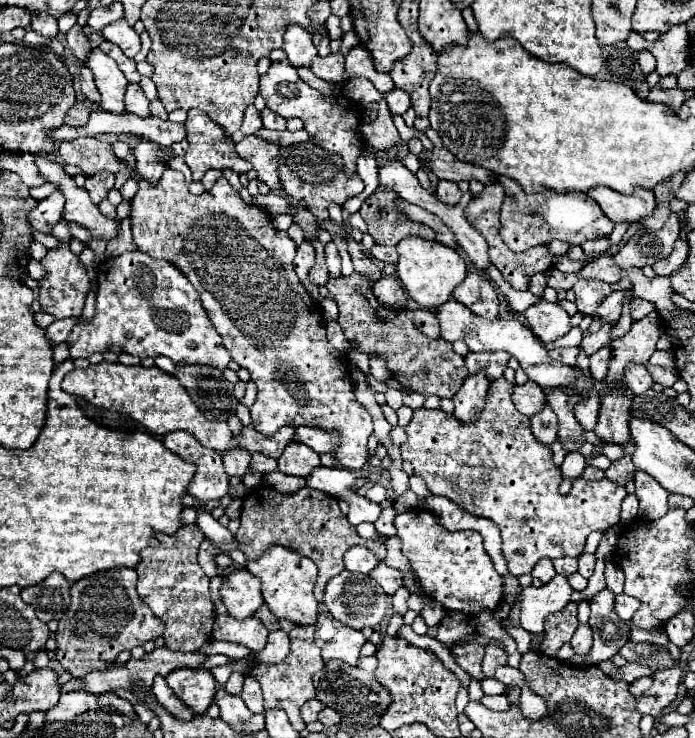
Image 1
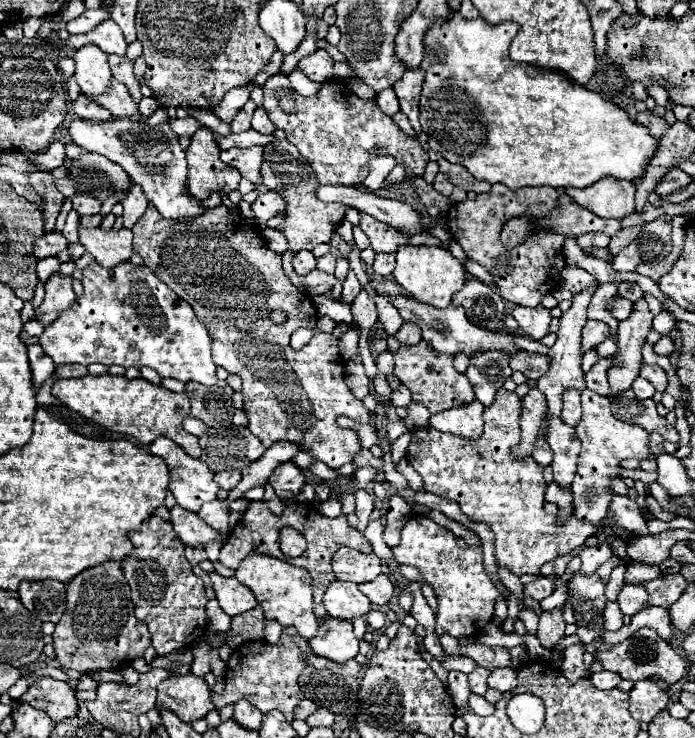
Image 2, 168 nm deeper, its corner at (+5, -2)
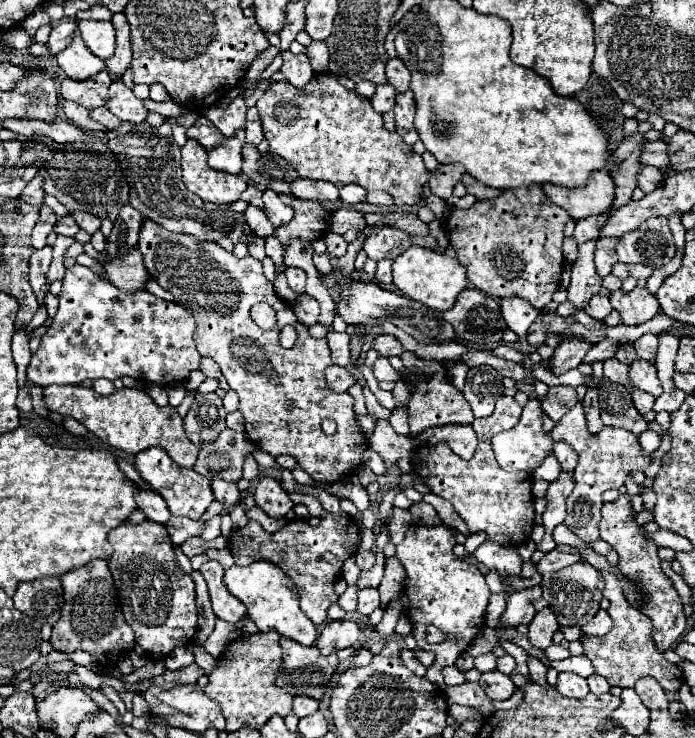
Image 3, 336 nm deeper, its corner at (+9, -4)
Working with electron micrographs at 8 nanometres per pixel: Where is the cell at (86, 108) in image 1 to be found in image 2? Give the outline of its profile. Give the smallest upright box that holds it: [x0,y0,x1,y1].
[28,141,66,171]

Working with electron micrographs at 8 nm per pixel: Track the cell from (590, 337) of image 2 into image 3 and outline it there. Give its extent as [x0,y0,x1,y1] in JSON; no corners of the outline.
[552,337,592,375]

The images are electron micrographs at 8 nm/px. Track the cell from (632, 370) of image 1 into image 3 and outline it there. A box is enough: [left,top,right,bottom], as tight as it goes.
[632,389,654,413]

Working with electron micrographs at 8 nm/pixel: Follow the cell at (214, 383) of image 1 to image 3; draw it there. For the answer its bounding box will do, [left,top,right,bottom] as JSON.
[184,393,226,443]

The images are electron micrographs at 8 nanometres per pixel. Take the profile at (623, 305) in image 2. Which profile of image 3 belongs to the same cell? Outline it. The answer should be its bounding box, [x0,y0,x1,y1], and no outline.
[584,295,612,319]

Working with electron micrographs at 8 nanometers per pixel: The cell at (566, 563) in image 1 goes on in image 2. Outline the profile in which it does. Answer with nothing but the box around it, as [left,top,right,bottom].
[540,555,572,575]

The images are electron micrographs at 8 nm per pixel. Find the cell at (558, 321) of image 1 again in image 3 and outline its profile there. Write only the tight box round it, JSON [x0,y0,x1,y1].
[500,297,540,339]

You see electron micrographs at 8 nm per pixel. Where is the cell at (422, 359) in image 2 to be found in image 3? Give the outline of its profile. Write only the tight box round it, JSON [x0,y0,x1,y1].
[402,351,474,435]

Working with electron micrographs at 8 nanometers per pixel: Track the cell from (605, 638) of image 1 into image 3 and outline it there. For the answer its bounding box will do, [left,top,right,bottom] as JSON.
[542,563,604,627]

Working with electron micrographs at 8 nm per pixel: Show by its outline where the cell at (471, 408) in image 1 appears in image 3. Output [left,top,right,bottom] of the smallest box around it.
[420,425,478,459]

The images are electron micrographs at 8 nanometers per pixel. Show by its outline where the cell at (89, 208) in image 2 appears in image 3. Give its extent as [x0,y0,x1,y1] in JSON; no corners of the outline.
[72,213,100,235]

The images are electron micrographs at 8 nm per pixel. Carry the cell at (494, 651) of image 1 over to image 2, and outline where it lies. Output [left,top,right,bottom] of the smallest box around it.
[468,667,490,695]

